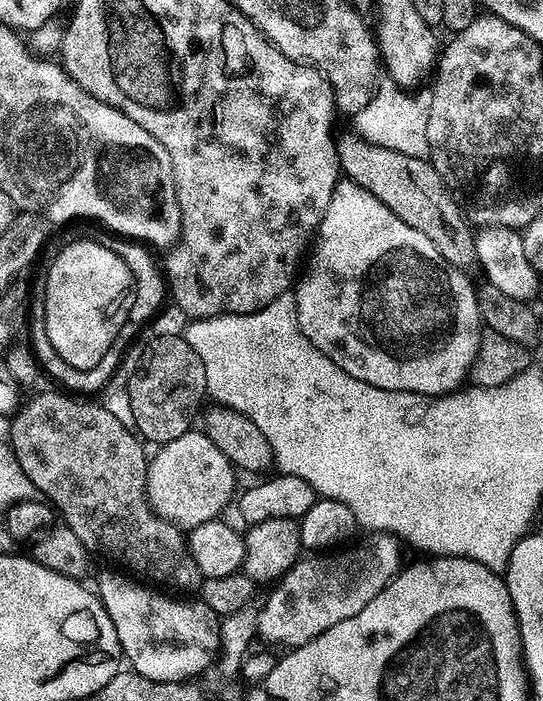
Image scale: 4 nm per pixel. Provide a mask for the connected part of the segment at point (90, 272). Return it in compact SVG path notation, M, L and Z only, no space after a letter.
M96 239L76 240L68 244L52 260L44 280L46 334L58 354L86 371L98 366L111 344L121 339L124 324L129 323L130 306L134 306L136 287L130 266Z

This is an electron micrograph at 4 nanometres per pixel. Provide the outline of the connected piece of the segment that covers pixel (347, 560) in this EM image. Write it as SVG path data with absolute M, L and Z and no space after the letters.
M368 534L365 537L353 548L344 546L327 554L308 554L297 560L296 565L271 589L273 592L268 601L260 608L259 639L285 644L283 647L291 650L318 638L318 634L330 630L330 626L354 618L362 606L370 606L372 599L378 598L384 587L396 577L402 561L396 553L396 537L387 534Z

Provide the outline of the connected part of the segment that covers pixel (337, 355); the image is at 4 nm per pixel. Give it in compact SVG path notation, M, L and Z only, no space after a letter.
M344 178L337 184L334 194L330 198L330 206L322 218L311 252L307 257L306 267L294 288L296 317L303 336L310 338L310 342L314 346L318 346L318 350L322 350L322 354L326 354L326 358L330 358L330 362L334 362L339 368L346 370L346 374L350 374L362 382L370 382L370 386L378 386L382 390L417 392L423 396L446 396L450 392L457 391L469 379L472 364L479 354L482 335L482 321L474 284L464 277L467 275L461 269L450 266L450 262L446 262L446 258L442 258L442 254L438 254L434 242L430 242L430 238L426 238L426 234L414 230L414 226L406 226L406 222L402 222L402 218L398 218L398 214L394 214L389 208L382 206L382 202L378 202L378 198L374 198L374 194L362 190L362 186Z

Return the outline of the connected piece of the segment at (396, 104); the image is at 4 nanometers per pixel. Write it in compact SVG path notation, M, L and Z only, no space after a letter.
M382 66L375 75L375 91L365 109L360 110L352 118L353 129L357 135L372 145L383 146L386 149L397 150L414 158L427 159L430 154L429 140L426 138L426 122L428 113L423 101L412 97L400 84L390 78L390 74Z

